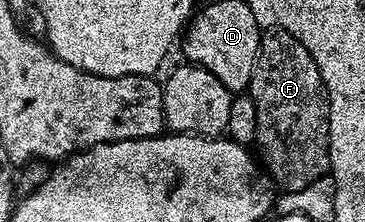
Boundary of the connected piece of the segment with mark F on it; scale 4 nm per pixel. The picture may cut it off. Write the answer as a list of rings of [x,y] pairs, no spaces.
[[[269,28],[261,35],[260,61],[256,64],[256,76],[252,80],[250,95],[258,110],[255,147],[260,148],[259,155],[262,157],[263,167],[277,185],[285,193],[298,192],[327,177],[329,172],[324,168],[324,164],[332,166],[332,139],[328,121],[332,107],[328,104],[328,88],[318,70],[318,62],[294,34],[281,28]]]

